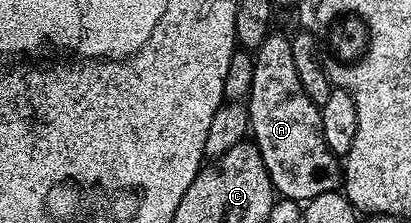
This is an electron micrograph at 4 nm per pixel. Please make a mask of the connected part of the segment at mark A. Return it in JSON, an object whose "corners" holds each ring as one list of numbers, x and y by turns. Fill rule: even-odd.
{"corners":[[272,31,253,54,254,74,248,98,249,132,264,159,275,194,287,201,307,203,325,192,337,190,343,184,344,169,328,143,324,143,322,110,302,90,290,43,289,36]]}

